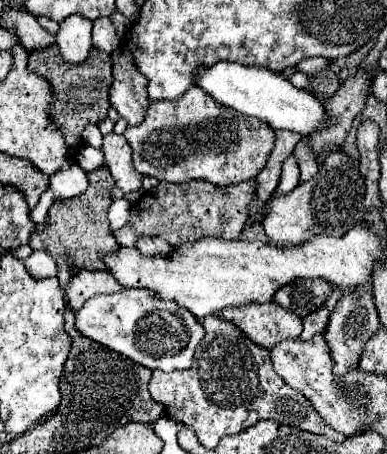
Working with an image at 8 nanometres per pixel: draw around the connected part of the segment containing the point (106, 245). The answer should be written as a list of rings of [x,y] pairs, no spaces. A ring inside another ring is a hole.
[[[100,166],[92,172],[88,172],[88,178],[90,178],[90,186],[88,186],[86,194],[78,196],[74,200],[54,202],[52,208],[48,210],[48,218],[46,218],[44,228],[36,228],[34,234],[30,236],[30,246],[32,248],[48,250],[56,258],[58,280],[60,280],[62,288],[72,278],[72,271],[80,271],[80,269],[105,271],[106,266],[102,262],[102,254],[114,252],[118,248],[118,242],[114,240],[114,236],[108,228],[108,220],[106,220],[106,210],[112,204],[110,192],[114,188],[114,180],[112,180],[106,166]],[[69,258],[74,261],[75,268],[73,270],[68,264]]]

